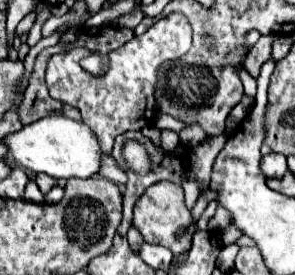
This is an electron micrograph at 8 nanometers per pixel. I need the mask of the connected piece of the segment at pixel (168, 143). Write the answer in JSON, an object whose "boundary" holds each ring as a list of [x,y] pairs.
{"boundary":[[[160,129],[160,139],[162,139],[162,147],[166,151],[172,151],[178,145],[178,133],[170,131],[170,129]]]}

